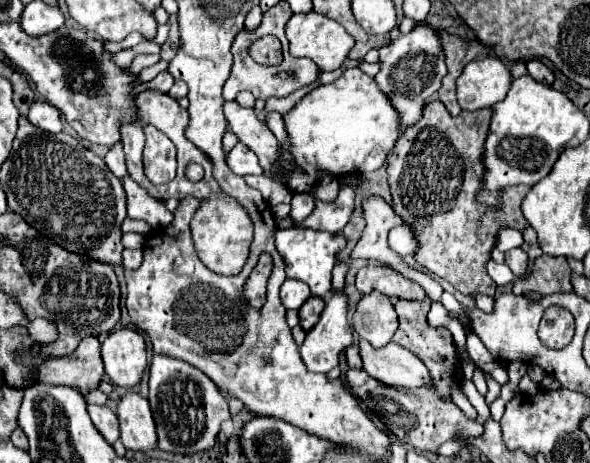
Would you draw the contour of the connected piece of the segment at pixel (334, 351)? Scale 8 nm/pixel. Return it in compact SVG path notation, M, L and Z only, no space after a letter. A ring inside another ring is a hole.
M343 290L331 292L331 296L325 302L325 310L323 310L319 322L307 332L307 338L301 346L301 358L311 372L327 374L331 368L335 368L339 364L341 354L353 344L353 328L347 320L347 302L349 302L349 298Z

